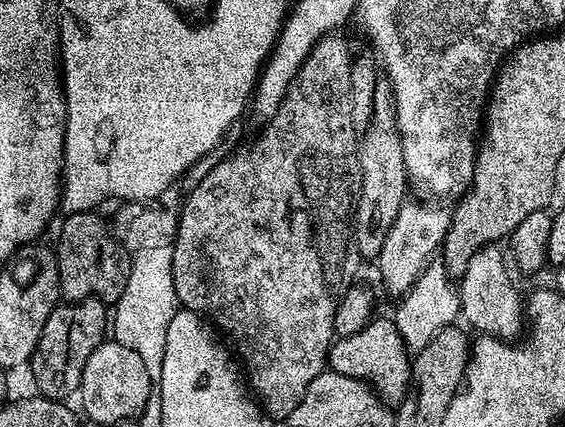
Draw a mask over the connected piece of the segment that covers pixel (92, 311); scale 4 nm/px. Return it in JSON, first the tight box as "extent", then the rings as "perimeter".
{"extent":[28,298,110,400],"perimeter":[[[84,298],[81,302],[66,301],[54,308],[51,316],[47,316],[47,324],[43,324],[43,336],[39,336],[39,344],[28,361],[34,370],[40,397],[65,400],[68,394],[76,395],[80,391],[83,368],[87,360],[91,360],[91,352],[106,341],[110,322],[106,303],[97,298]]]}

